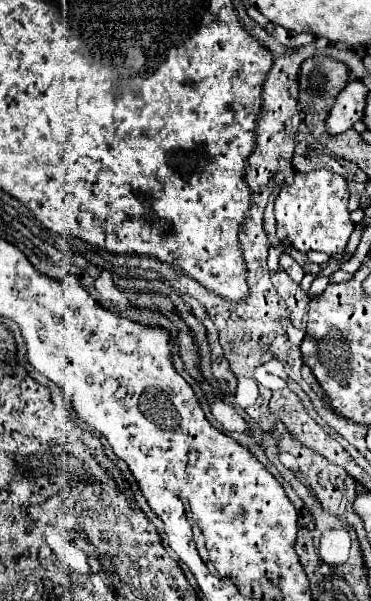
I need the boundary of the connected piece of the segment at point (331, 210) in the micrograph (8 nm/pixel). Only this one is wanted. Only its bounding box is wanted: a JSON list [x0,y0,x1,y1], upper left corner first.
[274,169,354,255]

